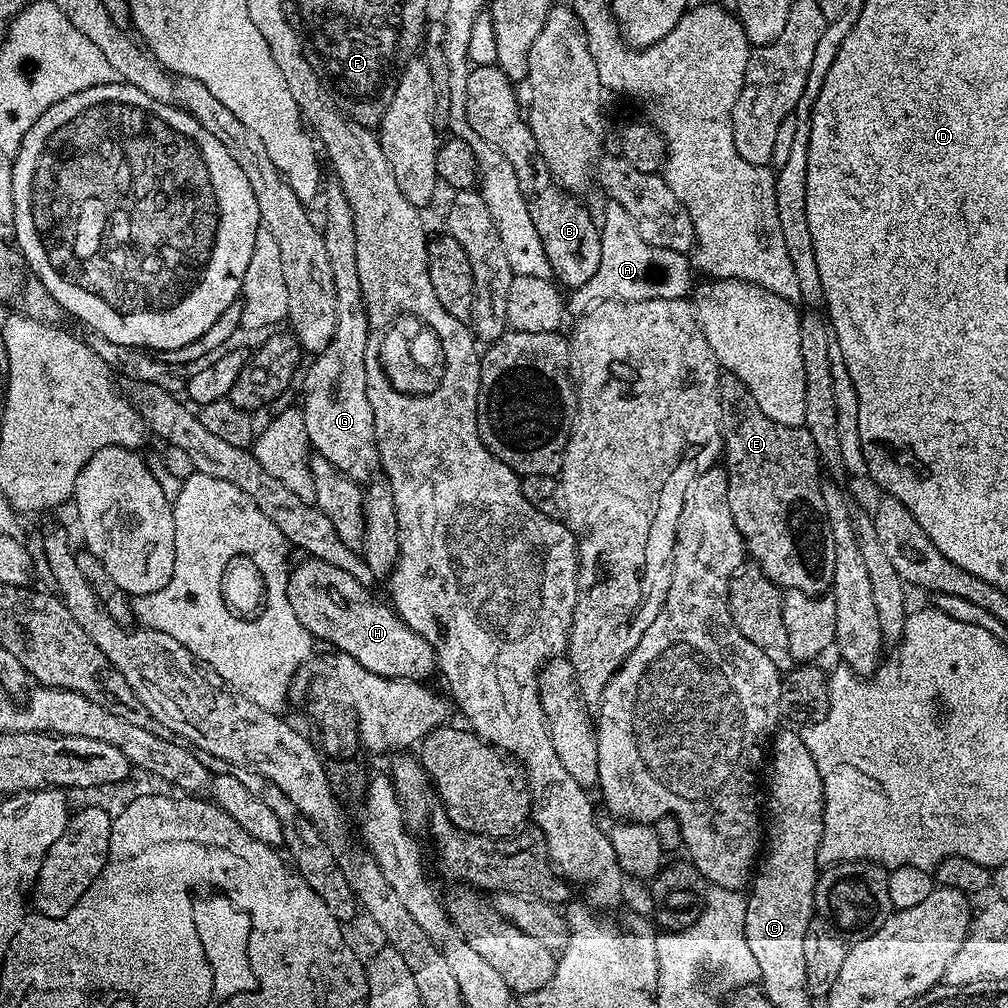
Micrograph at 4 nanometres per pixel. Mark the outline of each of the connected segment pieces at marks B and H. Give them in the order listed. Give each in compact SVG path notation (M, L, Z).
M497 63L475 65L466 84L468 121L479 137L498 146L506 154L507 161L514 166L522 194L529 206L530 217L545 246L552 275L565 289L571 290L590 282L601 261L602 242L598 220L588 213L579 195L561 188L550 174L538 150L538 142L534 142L534 134L522 111L521 101L520 104L516 101L516 88L514 81L503 73Z
M311 558L302 560L304 561L297 568L295 565L289 571L288 597L298 622L302 622L302 626L306 626L309 634L319 643L321 640L322 643L332 647L329 649L350 654L350 658L354 658L358 662L358 666L366 666L366 670L370 670L374 674L382 674L386 678L424 682L429 679L427 676L431 672L437 671L436 655L430 642L426 642L426 638L422 638L422 634L410 630L410 626L406 626L406 622L396 613L395 608L389 606L385 601L384 605L382 601L375 600L371 596L372 592L367 587L360 585L345 570L340 570L338 567L330 565L329 562Z

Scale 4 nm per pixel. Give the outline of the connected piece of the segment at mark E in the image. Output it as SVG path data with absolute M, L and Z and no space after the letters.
M731 374L721 375L718 398L720 399L720 426L722 429L722 467L728 474L730 514L734 514L734 526L738 526L738 530L742 534L747 555L762 569L766 574L766 578L770 578L774 583L779 584L781 589L793 588L794 590L802 590L813 594L827 593L831 589L832 579L834 578L834 538L828 525L822 479L820 480L820 472L822 473L820 455L816 453L814 438L810 438L810 430L805 427L782 426L778 422L766 418L766 414L762 414L762 410L758 410L758 402L754 402L754 398L748 393L743 382Z

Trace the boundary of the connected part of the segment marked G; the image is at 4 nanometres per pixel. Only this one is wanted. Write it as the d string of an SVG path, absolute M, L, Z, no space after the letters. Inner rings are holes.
M335 182L325 183L322 188L322 201L324 200L324 224L322 220L322 231L324 233L324 241L326 242L326 258L330 258L330 274L334 274L334 286L336 287L336 325L334 326L334 338L330 342L330 346L326 346L326 350L315 353L312 365L303 373L304 376L304 404L302 403L302 411L306 418L306 432L308 434L309 445L319 455L325 456L326 459L334 466L338 466L338 470L342 470L357 482L368 482L373 479L372 476L381 471L380 455L378 454L378 444L376 443L376 435L374 434L374 410L370 410L370 402L366 398L366 362L364 361L364 351L370 346L370 329L368 327L368 315L364 309L364 299L362 298L362 286L358 282L358 246L354 238L354 210L350 210L350 202L346 198L346 194L341 190L339 184Z

